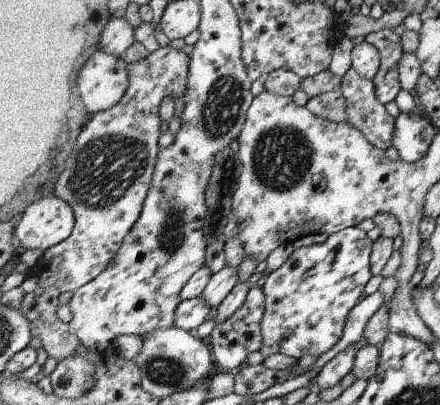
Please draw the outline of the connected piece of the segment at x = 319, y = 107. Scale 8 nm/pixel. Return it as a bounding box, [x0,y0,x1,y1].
[306,83,347,123]

